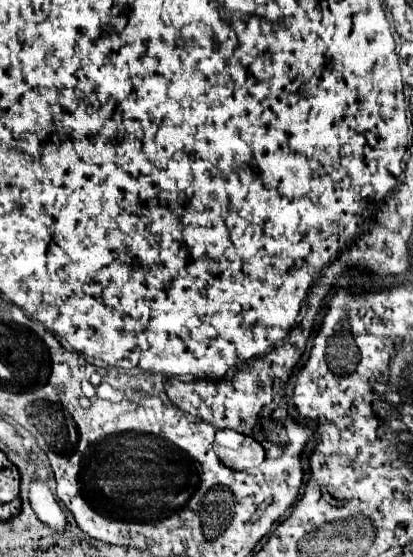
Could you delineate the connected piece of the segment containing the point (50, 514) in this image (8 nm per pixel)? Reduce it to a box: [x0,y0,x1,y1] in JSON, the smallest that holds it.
[29,482,65,532]

